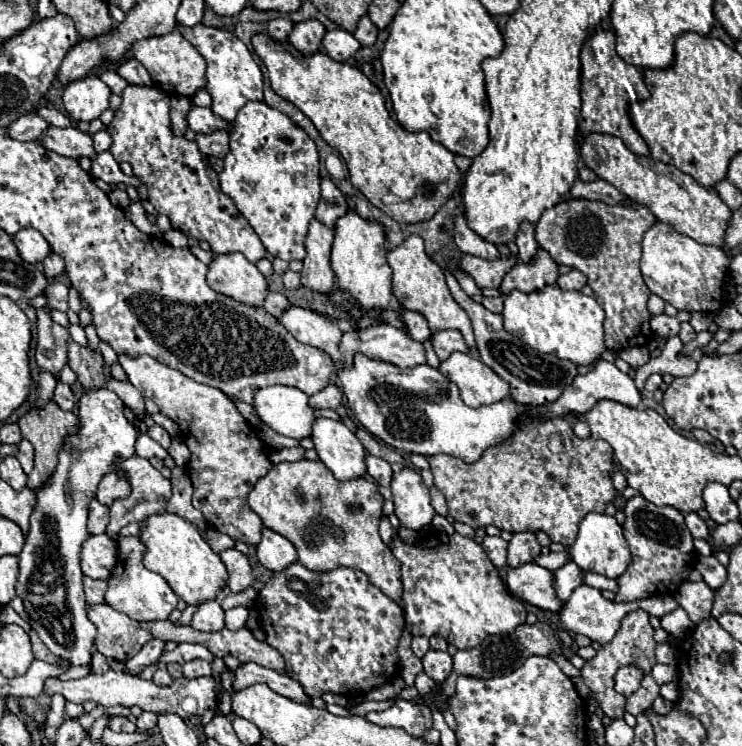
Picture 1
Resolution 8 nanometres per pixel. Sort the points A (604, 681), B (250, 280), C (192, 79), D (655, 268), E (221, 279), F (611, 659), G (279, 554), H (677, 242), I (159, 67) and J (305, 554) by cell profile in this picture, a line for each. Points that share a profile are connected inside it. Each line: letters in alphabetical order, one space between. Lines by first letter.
A F
B E
C I
D H
G
J

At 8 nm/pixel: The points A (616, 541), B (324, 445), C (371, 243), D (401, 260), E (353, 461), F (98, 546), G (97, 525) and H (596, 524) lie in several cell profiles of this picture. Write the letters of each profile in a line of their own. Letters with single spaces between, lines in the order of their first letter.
A H
B E
C
D
F
G

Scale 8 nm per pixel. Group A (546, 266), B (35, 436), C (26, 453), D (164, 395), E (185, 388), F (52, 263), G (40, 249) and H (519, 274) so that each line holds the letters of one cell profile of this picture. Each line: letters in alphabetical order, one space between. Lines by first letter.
A H
B
C
D E
F
G

